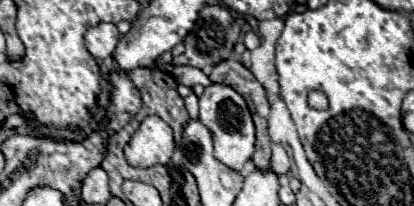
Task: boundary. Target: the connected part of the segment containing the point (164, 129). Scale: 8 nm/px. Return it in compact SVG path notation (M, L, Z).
M160 117L144 119L139 131L132 135L124 148L127 162L137 168L146 169L158 163L168 163L174 151L172 129Z

